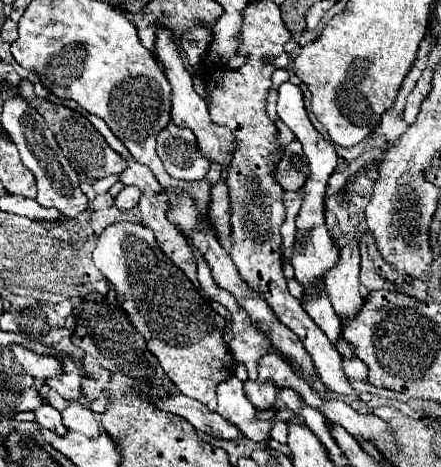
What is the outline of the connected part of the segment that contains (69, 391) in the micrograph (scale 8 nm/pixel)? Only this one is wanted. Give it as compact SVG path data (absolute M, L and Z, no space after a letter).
M60 359L60 363L64 365L62 371L64 375L58 377L50 377L46 379L46 385L52 387L54 391L58 391L62 397L66 399L82 399L80 395L80 381L82 381L82 371L76 367L76 363L72 359Z

